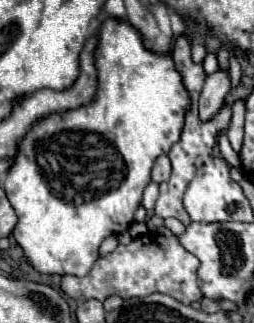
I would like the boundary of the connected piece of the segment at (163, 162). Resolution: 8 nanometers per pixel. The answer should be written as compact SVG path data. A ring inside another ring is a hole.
M161 155L153 165L153 181L163 183L165 179L169 179L169 175L171 175L171 161L167 155Z

